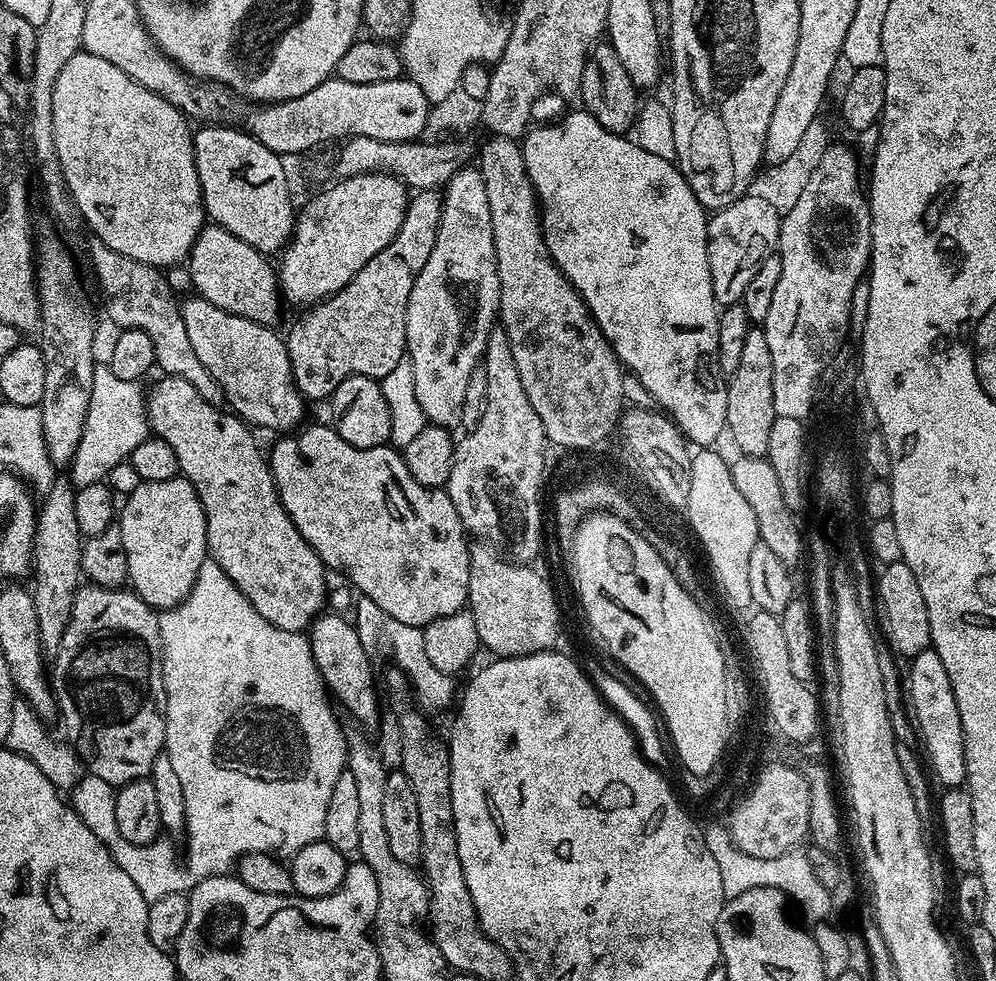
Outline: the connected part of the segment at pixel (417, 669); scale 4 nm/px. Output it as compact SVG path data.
M360 596L357 601L354 623L358 630L358 638L362 638L362 646L369 650L375 650L379 644L388 648L389 654L392 655L392 664L408 678L415 703L425 713L433 714L432 712L438 711L439 708L446 707L451 702L452 695L454 700L457 695L455 684L457 681L451 676L442 674L442 670L438 670L431 664L430 657L426 655L423 628L414 626L403 628L397 620L390 618L390 614L386 614L377 604L370 602L370 598Z

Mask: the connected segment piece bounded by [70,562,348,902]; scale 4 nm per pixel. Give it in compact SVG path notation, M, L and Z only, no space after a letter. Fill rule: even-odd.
M205 562L198 570L198 578L190 590L190 594L184 599L184 603L176 608L170 608L159 613L160 641L164 651L162 670L164 671L164 689L166 690L166 734L164 735L164 752L174 762L174 771L178 773L178 779L182 782L182 794L186 797L186 837L188 836L188 853L184 856L185 868L180 868L176 861L176 848L168 838L157 838L151 844L128 843L119 833L114 813L116 797L113 789L108 786L98 787L98 781L91 774L81 775L80 781L70 790L70 803L74 811L84 821L87 827L93 831L94 836L103 842L112 857L130 876L130 882L142 890L142 898L146 901L154 901L175 892L187 893L199 880L208 876L227 876L237 867L243 856L251 852L266 852L276 858L291 858L302 846L306 846L315 840L324 839L324 827L326 826L326 806L330 806L330 794L334 790L334 782L346 771L348 758L348 742L345 729L340 729L336 716L332 713L333 701L330 693L320 676L318 666L314 662L312 647L304 632L291 632L290 630L278 630L230 582L230 578L215 562Z

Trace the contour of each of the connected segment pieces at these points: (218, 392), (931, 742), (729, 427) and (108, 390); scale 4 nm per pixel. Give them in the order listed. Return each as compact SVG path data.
M89 239L88 256L92 259L92 272L100 283L100 292L104 295L104 308L108 316L117 324L117 329L133 328L142 330L154 342L155 367L169 376L181 376L206 398L206 402L217 406L225 403L224 391L214 382L210 370L198 362L198 354L190 346L190 338L186 334L186 322L182 322L180 304L172 287L166 282L164 272L152 268L146 262L138 262L134 258L126 258L126 254L118 254L110 250L101 240Z
M931 650L911 657L908 668L908 696L916 711L916 724L924 735L924 748L932 763L931 775L944 783L945 789L961 787L967 781L966 754L962 718L958 714L958 702L954 698L954 686L950 686L950 674L942 666L942 658Z
M749 327L738 370L727 377L726 383L726 432L736 443L735 451L741 456L767 457L770 426L774 426L777 414L774 410L774 361L770 359L770 346L763 327Z
M97 366L90 394L90 406L86 414L86 426L82 430L82 442L74 454L70 471L71 483L76 488L85 488L103 481L108 471L131 457L134 446L148 439L148 414L145 389L134 380L123 380L107 366Z

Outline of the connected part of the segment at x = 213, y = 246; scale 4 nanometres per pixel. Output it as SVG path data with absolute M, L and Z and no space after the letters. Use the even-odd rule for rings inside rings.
M208 222L198 234L186 266L190 270L195 295L218 306L218 310L272 326L280 316L282 293L277 269L273 265L271 268L268 260L265 253L254 250L254 246L242 242L242 238L234 238L230 230Z

